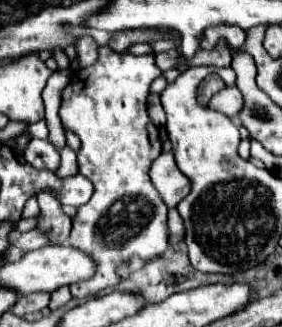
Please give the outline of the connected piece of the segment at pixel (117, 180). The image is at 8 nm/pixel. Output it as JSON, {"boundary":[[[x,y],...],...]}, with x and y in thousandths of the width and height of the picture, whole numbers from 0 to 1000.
{"boundary":[[[348,144],[348,187],[326,205],[262,223],[248,242],[255,254],[241,254],[220,278],[220,315],[213,315],[220,388],[262,401],[291,431],[291,456],[277,462],[277,511],[284,529],[333,566],[326,609],[277,639],[248,713],[248,743],[270,761],[291,761],[312,780],[326,780],[348,817],[326,853],[262,865],[248,878],[248,896],[270,914],[298,914],[312,902],[340,902],[383,878],[404,878],[426,859],[426,847],[411,841],[411,817],[454,798],[461,786],[489,780],[511,798],[532,798],[603,761],[596,682],[589,682],[596,639],[525,541],[539,492],[574,468],[560,394],[539,382],[518,339],[532,254],[567,229],[574,217],[553,205],[546,168],[461,168],[461,162],[426,168],[404,162],[390,144]]]}

